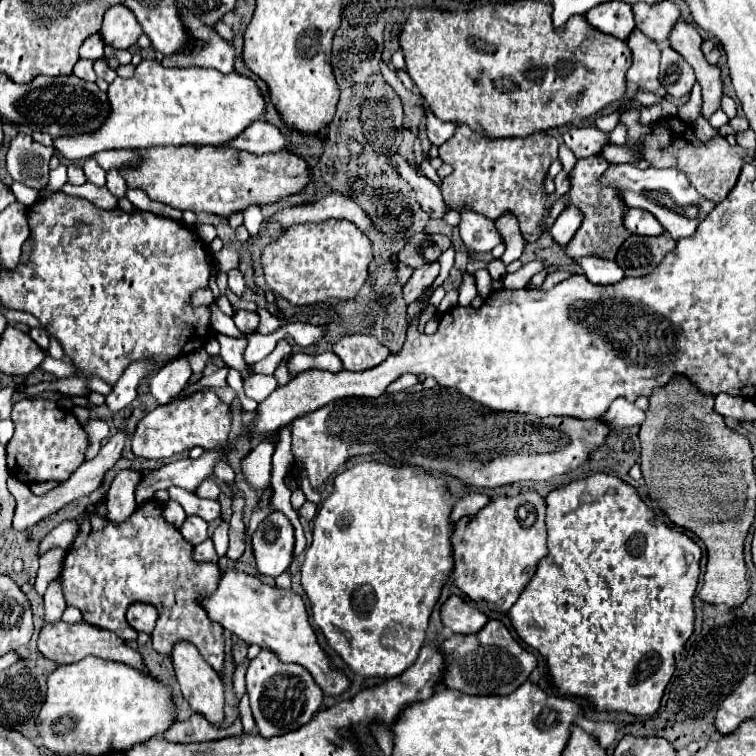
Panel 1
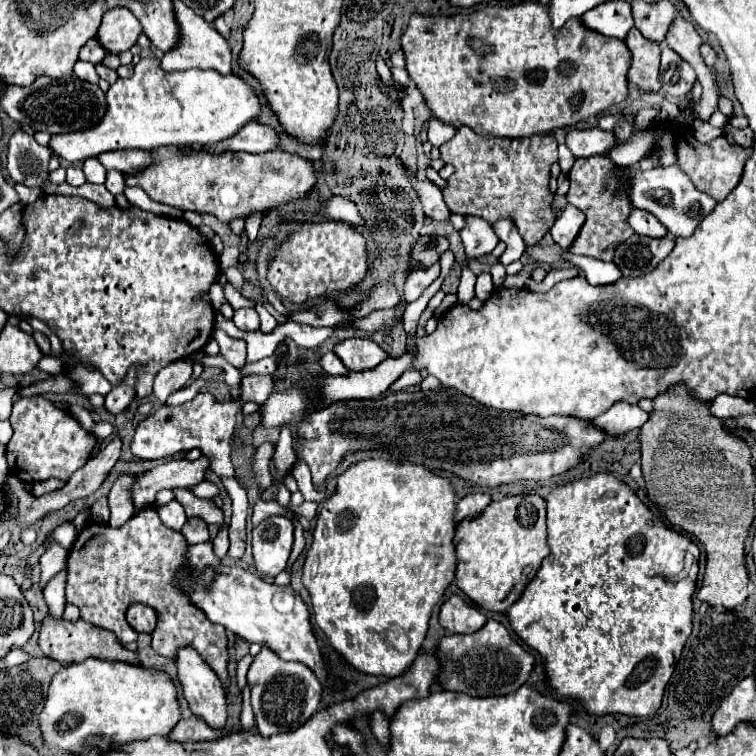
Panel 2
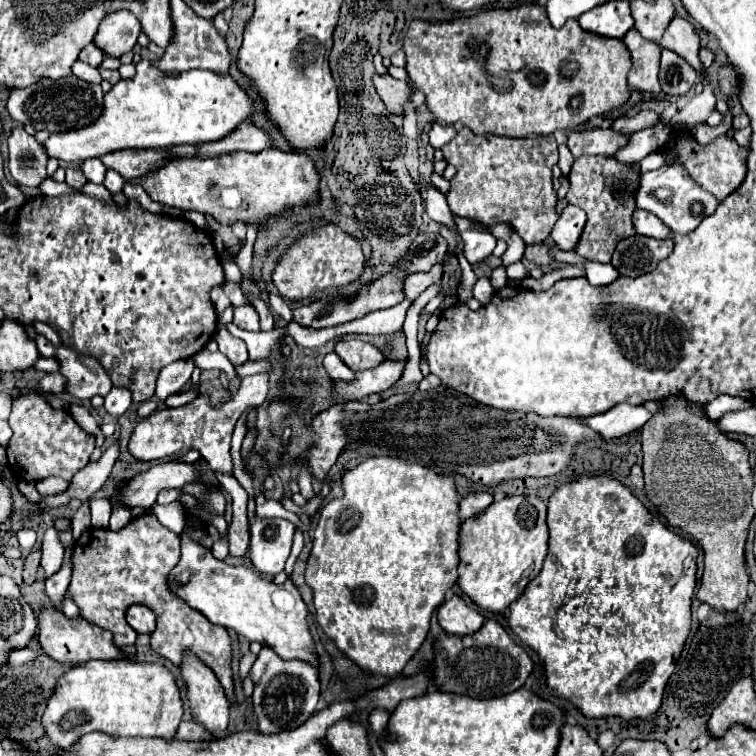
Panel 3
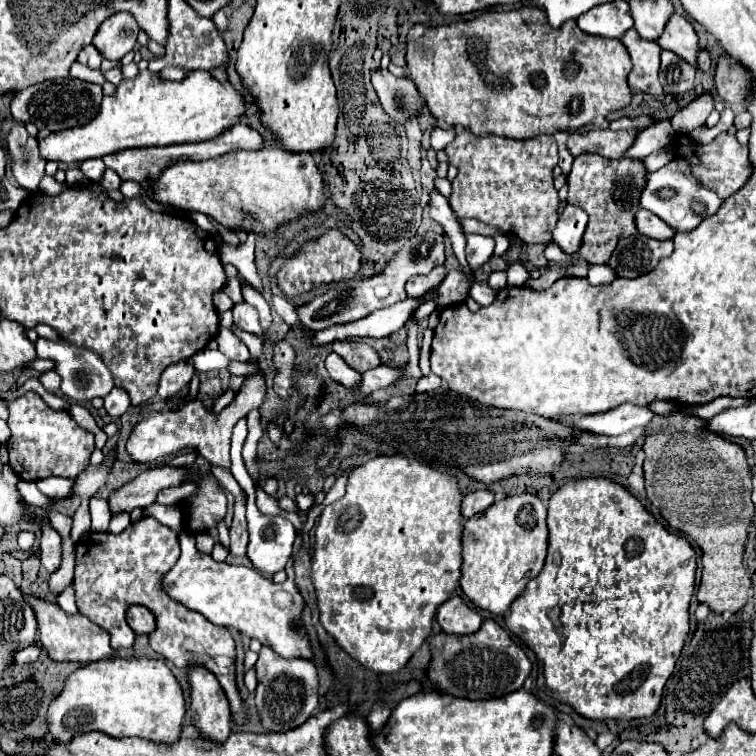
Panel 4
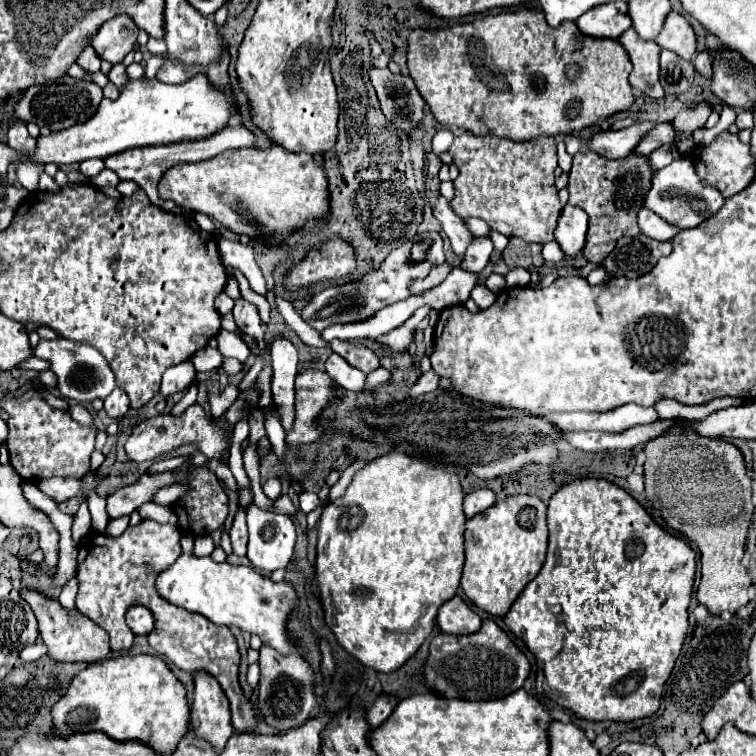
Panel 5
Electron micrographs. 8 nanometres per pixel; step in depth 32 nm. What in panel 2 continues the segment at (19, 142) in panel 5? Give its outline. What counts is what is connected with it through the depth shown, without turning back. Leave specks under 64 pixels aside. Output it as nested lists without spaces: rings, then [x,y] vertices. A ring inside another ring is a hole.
[[[18,128],[8,142],[8,172],[14,182],[40,184],[48,178],[50,150]]]

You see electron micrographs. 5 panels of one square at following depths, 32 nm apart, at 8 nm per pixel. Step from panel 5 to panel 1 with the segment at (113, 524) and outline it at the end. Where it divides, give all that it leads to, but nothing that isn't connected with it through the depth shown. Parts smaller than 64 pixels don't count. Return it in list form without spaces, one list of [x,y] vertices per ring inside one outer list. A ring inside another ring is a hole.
[[[122,470],[114,478],[106,504],[108,504],[108,516],[112,518],[114,524],[120,524],[128,520],[128,516],[136,510],[136,500],[134,500],[134,490],[140,484],[142,474],[134,470]]]

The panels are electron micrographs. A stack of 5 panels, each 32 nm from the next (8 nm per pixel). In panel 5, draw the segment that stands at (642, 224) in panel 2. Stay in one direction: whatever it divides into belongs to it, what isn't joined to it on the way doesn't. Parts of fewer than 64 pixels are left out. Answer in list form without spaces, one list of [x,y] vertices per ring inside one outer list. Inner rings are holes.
[[[642,208],[638,212],[638,224],[640,224],[642,232],[648,234],[650,238],[654,238],[654,240],[672,240],[680,232],[680,228],[668,224],[664,218],[656,216],[648,208]]]

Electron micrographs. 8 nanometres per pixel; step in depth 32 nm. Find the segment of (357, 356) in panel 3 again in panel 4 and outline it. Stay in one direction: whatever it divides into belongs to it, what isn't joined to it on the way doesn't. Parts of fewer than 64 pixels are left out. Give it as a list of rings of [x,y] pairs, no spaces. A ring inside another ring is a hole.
[[[334,340],[332,350],[346,360],[348,366],[366,372],[372,370],[380,364],[380,356],[376,354],[374,348],[370,348],[364,342],[354,342],[354,340]]]

